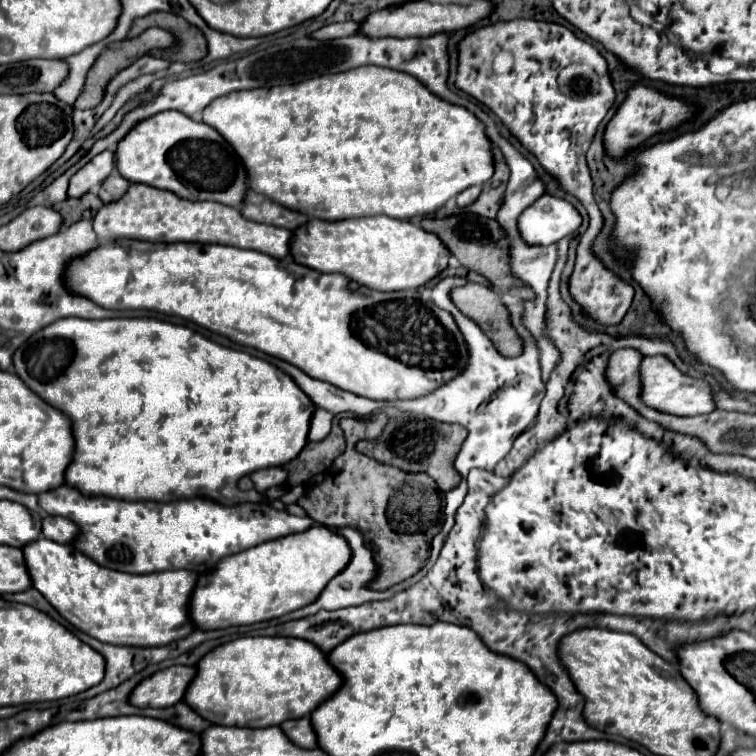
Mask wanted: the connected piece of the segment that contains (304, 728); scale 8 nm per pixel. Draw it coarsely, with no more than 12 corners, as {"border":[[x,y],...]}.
{"border":[[309,716],[285,720],[283,734],[299,748],[317,748]]}

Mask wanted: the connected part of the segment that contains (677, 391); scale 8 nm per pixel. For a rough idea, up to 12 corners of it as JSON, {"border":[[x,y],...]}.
{"border":[[663,356],[639,366],[643,404],[673,416],[715,410],[709,384]]}

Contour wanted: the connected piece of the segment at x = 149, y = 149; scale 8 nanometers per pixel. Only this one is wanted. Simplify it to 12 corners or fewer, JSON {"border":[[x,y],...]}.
{"border":[[137,122],[115,150],[129,182],[241,206],[247,172],[205,122]]}

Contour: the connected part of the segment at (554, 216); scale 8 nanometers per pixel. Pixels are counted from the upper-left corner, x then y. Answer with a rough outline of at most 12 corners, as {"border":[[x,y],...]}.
{"border":[[543,194],[519,216],[529,246],[549,246],[581,226],[565,200]]}

